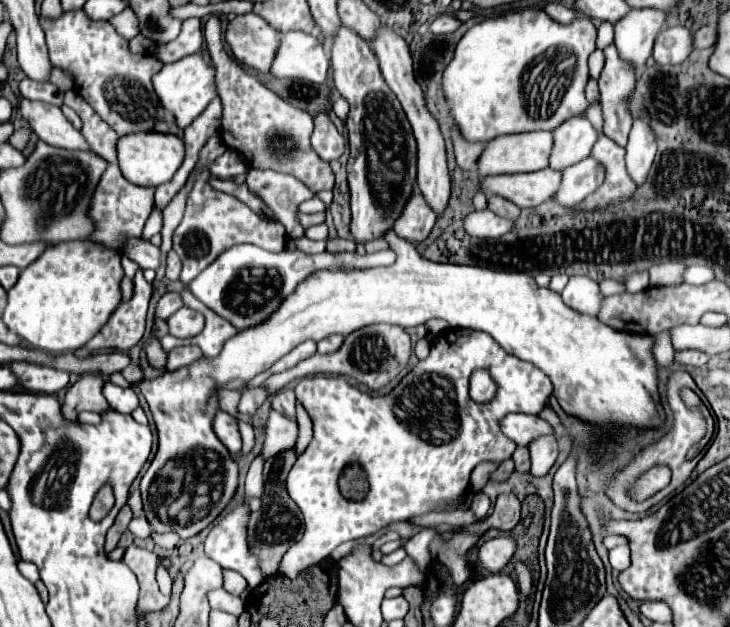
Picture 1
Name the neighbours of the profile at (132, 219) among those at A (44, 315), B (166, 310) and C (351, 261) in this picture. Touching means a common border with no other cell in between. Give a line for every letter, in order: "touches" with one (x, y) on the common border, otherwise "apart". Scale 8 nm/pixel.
A: touches (104, 245)
B: apart
C: apart

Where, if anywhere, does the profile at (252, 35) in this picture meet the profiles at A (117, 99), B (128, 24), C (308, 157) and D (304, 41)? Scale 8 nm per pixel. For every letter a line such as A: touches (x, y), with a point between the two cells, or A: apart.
A: apart
B: apart
C: touches (232, 55)
D: touches (276, 52)

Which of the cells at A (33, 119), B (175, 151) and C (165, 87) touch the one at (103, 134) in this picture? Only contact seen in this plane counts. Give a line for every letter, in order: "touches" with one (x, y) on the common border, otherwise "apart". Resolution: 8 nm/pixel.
A: touches (85, 140)
B: touches (116, 150)
C: apart

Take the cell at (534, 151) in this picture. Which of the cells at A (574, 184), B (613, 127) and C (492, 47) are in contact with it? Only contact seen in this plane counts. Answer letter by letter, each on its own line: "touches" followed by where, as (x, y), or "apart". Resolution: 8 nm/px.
A: apart
B: apart
C: touches (517, 133)

